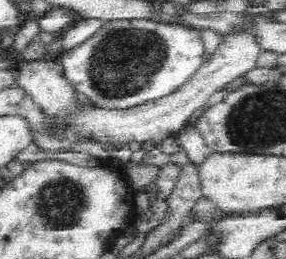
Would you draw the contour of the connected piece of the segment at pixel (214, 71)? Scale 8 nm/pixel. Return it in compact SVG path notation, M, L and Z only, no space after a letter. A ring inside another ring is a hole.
M249 25L235 28L232 32L219 34L219 45L213 51L209 61L186 81L175 93L147 101L144 104L127 109L101 109L83 102L74 92L73 86L65 79L64 67L59 61L38 60L29 63L19 63L16 68L16 84L32 99L41 110L46 133L71 136L76 139L95 141L99 145L126 146L126 143L138 141L143 146L153 146L167 137L177 134L190 119L190 116L207 103L213 93L224 90L227 83L253 70L257 65L261 48L257 34Z

